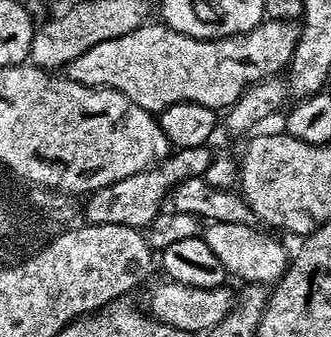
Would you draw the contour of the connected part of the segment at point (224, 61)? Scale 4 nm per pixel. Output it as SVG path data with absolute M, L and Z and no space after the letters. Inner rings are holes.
M266 18L259 26L241 36L196 40L187 34L179 34L179 30L171 30L164 22L153 23L146 22L131 30L131 34L107 38L107 42L91 46L91 50L83 50L79 58L65 65L65 79L74 80L88 88L110 88L154 114L162 113L175 103L201 103L216 110L227 110L247 91L249 85L276 77L288 69L299 31L298 25L293 25L289 18Z

